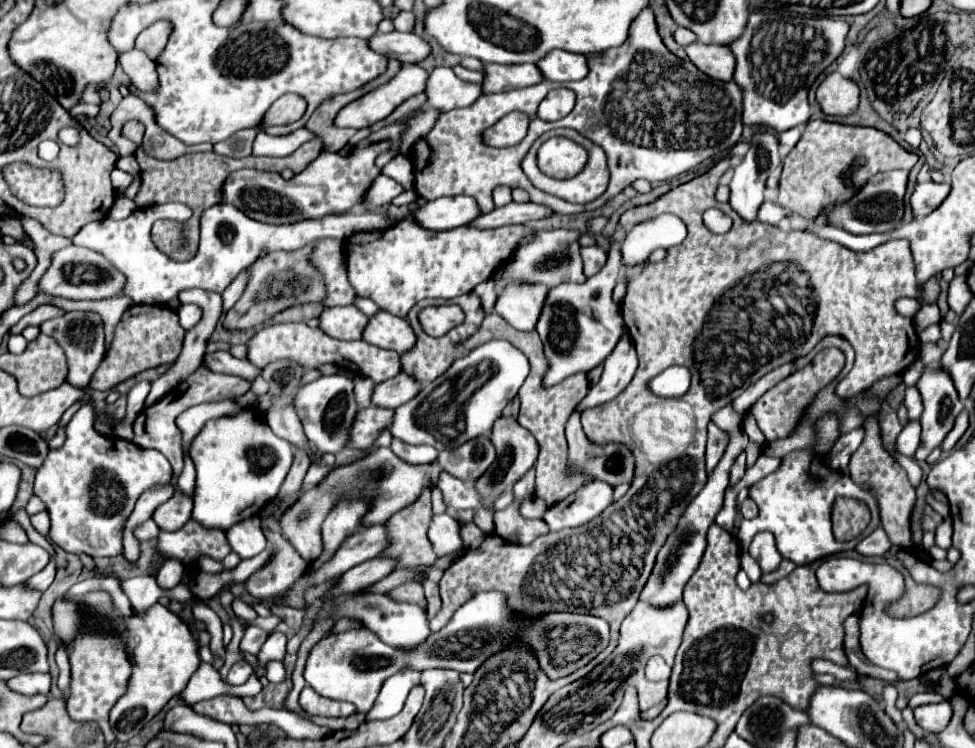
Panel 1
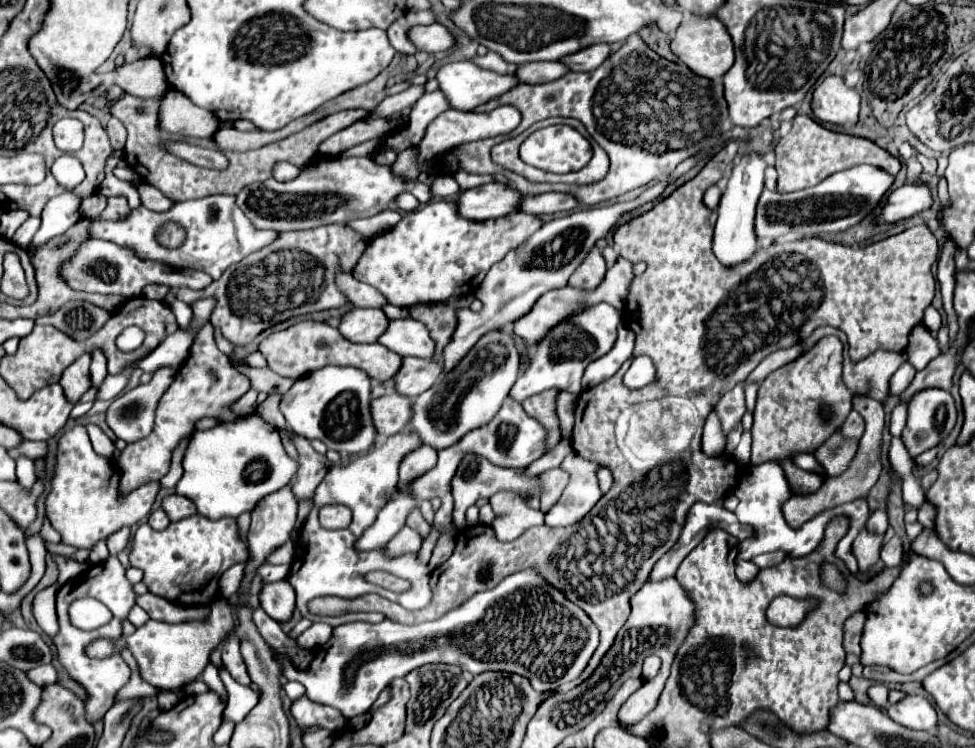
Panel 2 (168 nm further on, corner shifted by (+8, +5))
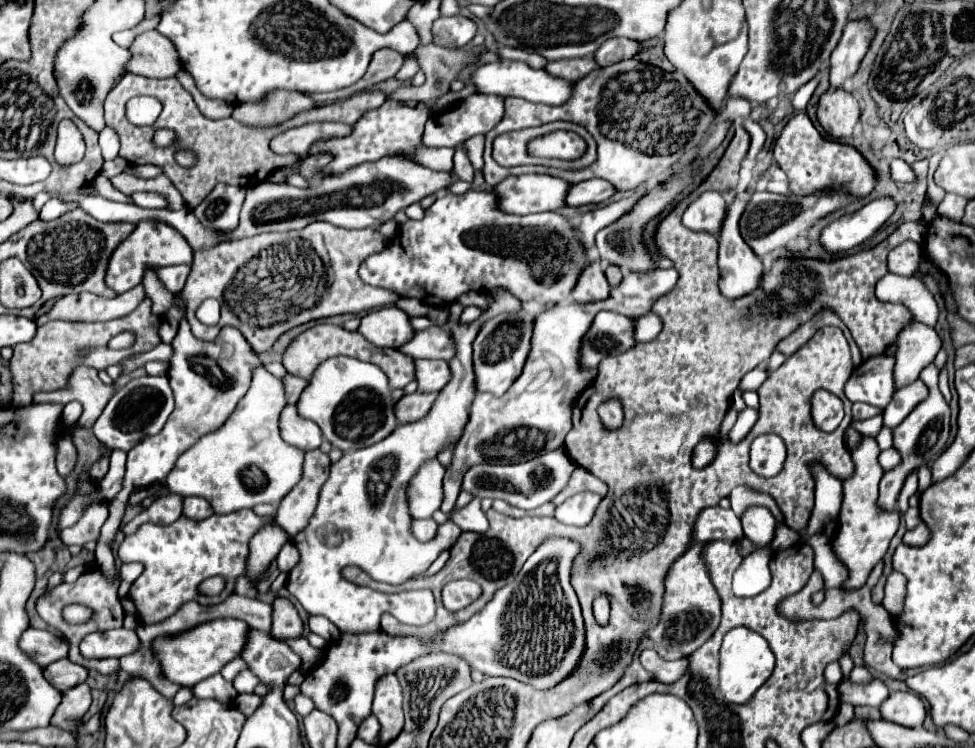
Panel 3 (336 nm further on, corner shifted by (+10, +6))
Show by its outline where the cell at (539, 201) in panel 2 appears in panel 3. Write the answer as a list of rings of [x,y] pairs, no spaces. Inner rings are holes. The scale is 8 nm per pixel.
[[[585,180],[575,186],[571,186],[567,194],[567,206],[581,206],[581,204],[599,204],[615,196],[615,190],[611,188],[611,182],[607,180]]]

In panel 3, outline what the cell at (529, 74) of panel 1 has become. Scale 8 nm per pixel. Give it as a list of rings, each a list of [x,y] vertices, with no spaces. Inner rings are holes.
[[[567,58],[567,60],[555,60],[549,62],[547,72],[555,74],[555,76],[563,76],[567,80],[579,80],[583,76],[587,76],[589,72],[593,72],[595,68],[599,68],[599,64],[595,62],[595,58]]]

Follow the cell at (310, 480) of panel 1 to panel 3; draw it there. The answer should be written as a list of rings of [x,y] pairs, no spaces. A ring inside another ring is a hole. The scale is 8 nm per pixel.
[[[289,404],[281,416],[279,422],[281,428],[281,436],[287,444],[297,446],[301,450],[313,450],[319,448],[323,442],[323,434],[319,430],[319,426],[311,420],[305,420],[297,414],[297,408],[293,408],[293,404]]]

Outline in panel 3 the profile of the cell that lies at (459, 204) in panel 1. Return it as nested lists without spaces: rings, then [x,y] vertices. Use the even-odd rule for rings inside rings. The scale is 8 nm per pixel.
[[[525,174],[505,178],[499,186],[495,186],[495,194],[499,196],[499,206],[503,212],[531,214],[563,208],[567,188],[571,188],[571,182],[563,178]]]

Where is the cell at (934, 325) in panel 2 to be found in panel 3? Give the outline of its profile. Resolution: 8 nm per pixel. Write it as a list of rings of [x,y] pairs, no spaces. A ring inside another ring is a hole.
[[[887,274],[877,282],[875,294],[877,294],[877,300],[903,304],[913,312],[915,320],[927,326],[935,326],[937,322],[937,316],[939,316],[937,302],[931,296],[931,292],[923,286],[923,282],[915,276],[905,278],[897,274]]]

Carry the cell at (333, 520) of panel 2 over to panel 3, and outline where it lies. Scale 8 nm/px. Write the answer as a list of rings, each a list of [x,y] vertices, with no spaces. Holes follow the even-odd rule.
[[[311,450],[305,454],[303,478],[279,502],[279,510],[275,516],[275,522],[279,524],[279,528],[283,528],[289,538],[299,534],[299,530],[309,524],[309,518],[313,516],[317,506],[319,490],[329,476],[329,466],[329,456],[321,450]]]

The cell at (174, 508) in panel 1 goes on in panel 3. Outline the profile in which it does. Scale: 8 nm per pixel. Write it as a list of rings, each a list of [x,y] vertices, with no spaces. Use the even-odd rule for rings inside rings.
[[[199,496],[185,498],[183,516],[191,518],[191,520],[203,520],[203,518],[207,518],[211,514],[213,514],[213,508],[211,508],[211,504],[205,498],[199,498]]]

